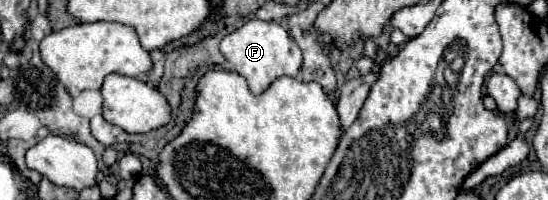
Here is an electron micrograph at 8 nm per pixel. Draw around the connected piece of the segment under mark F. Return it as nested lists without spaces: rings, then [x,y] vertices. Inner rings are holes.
[[[251,19],[241,29],[229,33],[221,41],[221,53],[235,67],[235,71],[247,79],[249,89],[255,95],[269,89],[269,85],[277,77],[283,77],[283,75],[295,77],[299,73],[301,61],[303,61],[301,49],[295,45],[295,41],[291,39],[291,35],[287,33],[285,27],[281,27],[279,23],[273,23],[273,21],[267,23],[267,21],[257,21],[257,19]]]

